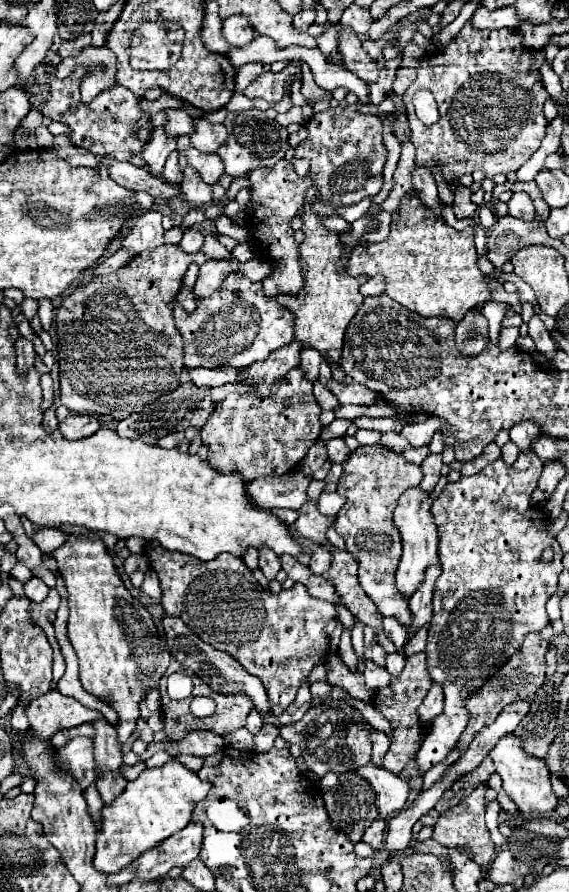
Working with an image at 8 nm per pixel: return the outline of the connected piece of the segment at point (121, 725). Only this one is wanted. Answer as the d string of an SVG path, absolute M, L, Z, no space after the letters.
M72 535L62 547L50 553L58 561L58 569L66 581L68 591L68 639L80 661L80 683L90 695L104 699L118 713L118 741L126 743L136 729L140 717L140 701L148 695L150 689L158 689L158 683L168 669L170 653L166 651L166 641L158 635L158 629L152 621L152 615L136 601L130 591L124 587L122 579L116 573L112 555L98 537L76 537Z

